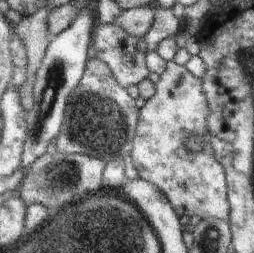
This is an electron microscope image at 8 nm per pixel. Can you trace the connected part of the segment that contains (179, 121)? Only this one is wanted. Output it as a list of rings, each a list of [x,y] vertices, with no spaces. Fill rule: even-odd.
[[[168,61],[166,70],[160,75],[157,83],[157,93],[141,109],[136,146],[131,154],[134,164],[142,178],[154,182],[165,194],[172,208],[179,218],[182,215],[191,217],[193,214],[201,219],[228,219],[230,217],[230,204],[227,202],[226,171],[219,159],[212,154],[211,140],[208,140],[209,108],[207,94],[203,91],[203,82],[200,77],[190,73],[184,65]],[[190,134],[198,134],[202,138],[203,146],[200,152],[189,151],[186,140]]]

